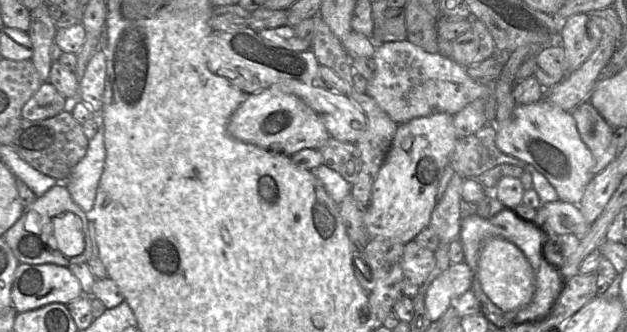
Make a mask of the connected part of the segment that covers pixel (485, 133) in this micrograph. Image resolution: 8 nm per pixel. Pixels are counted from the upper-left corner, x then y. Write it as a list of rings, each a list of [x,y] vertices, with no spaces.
[[[487,124],[476,133],[458,138],[451,155],[451,167],[462,178],[478,178],[501,164],[512,164],[528,170],[526,162],[504,154],[496,146],[496,126]]]

